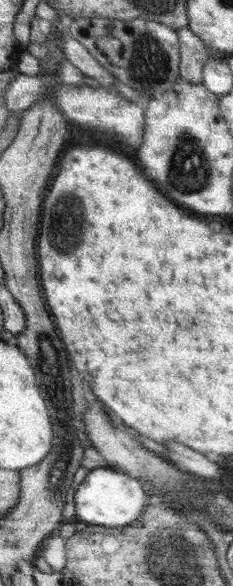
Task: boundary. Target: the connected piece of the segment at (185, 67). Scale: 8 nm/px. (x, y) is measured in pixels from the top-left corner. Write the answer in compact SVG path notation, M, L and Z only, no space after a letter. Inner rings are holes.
M188 28L176 30L179 33L182 59L180 60L180 77L186 81L202 83L202 70L208 60L208 46Z

